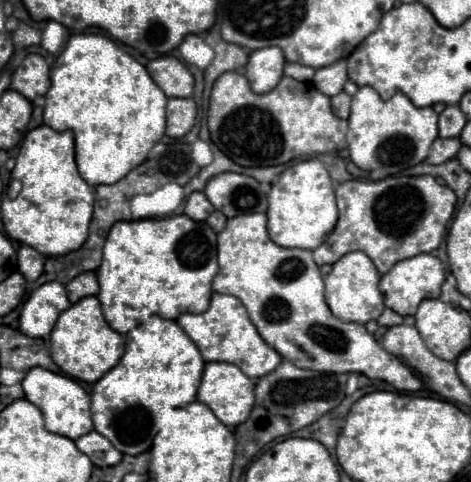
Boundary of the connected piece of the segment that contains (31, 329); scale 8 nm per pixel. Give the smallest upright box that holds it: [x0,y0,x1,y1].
[20,282,70,338]

